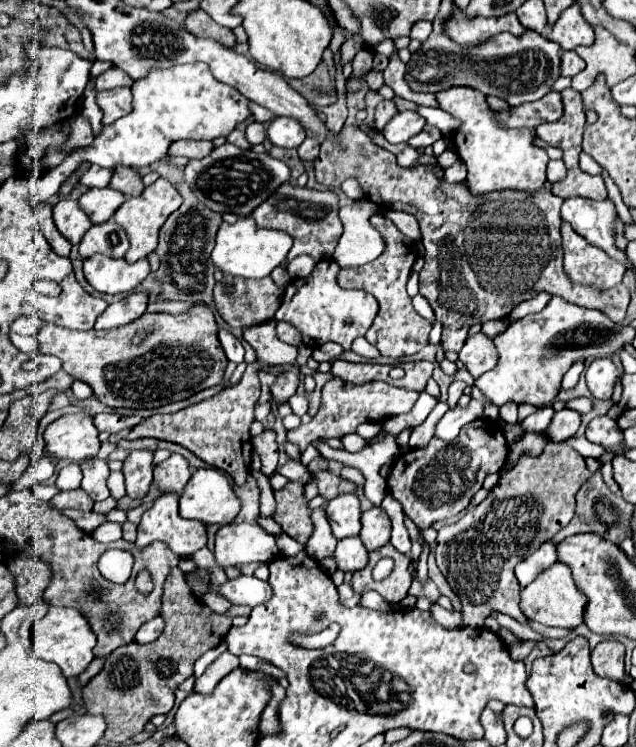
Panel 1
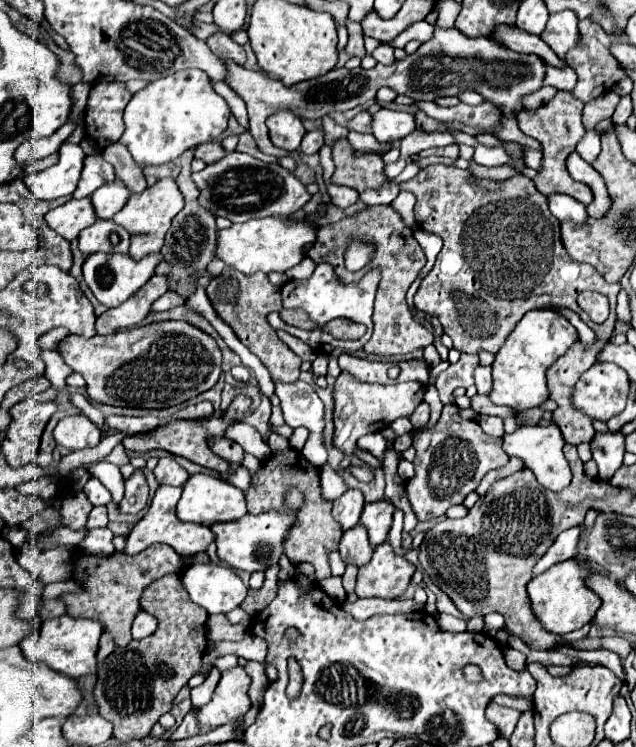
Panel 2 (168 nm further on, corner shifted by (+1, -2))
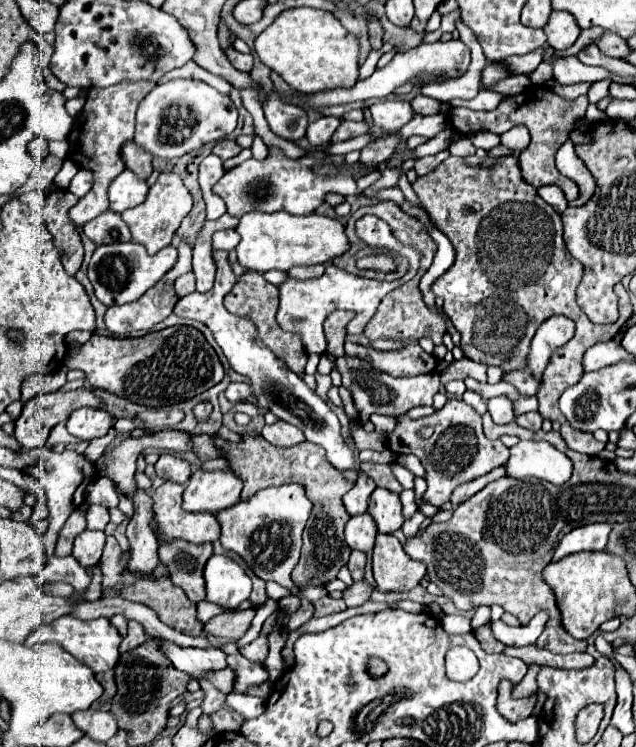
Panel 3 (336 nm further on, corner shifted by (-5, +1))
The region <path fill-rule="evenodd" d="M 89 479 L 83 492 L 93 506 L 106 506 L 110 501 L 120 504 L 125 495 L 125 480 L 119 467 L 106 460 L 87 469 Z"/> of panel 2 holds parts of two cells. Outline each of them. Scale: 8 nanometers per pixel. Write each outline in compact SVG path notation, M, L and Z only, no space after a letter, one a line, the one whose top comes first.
M104 460L97 465L92 465L87 471L104 484L111 494L112 501L120 504L125 495L125 480L119 467Z
M89 474L89 479L83 487L83 492L93 506L106 506L112 501L108 489L92 474Z

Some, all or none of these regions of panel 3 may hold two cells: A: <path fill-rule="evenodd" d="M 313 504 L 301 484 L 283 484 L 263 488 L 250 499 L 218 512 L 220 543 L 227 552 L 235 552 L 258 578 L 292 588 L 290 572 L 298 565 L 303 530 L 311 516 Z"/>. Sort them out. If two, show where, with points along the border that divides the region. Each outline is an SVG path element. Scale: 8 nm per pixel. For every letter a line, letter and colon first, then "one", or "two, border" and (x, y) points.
A: one

